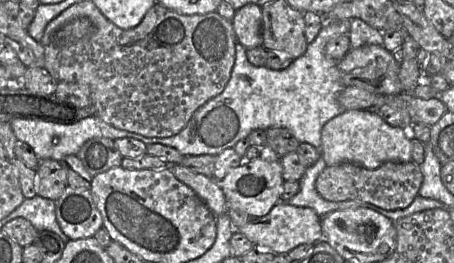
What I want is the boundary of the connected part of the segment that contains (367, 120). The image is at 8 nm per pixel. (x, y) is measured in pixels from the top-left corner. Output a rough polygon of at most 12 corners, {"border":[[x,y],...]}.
{"border":[[344,110],[323,126],[327,166],[412,161],[408,130],[376,111]]}

